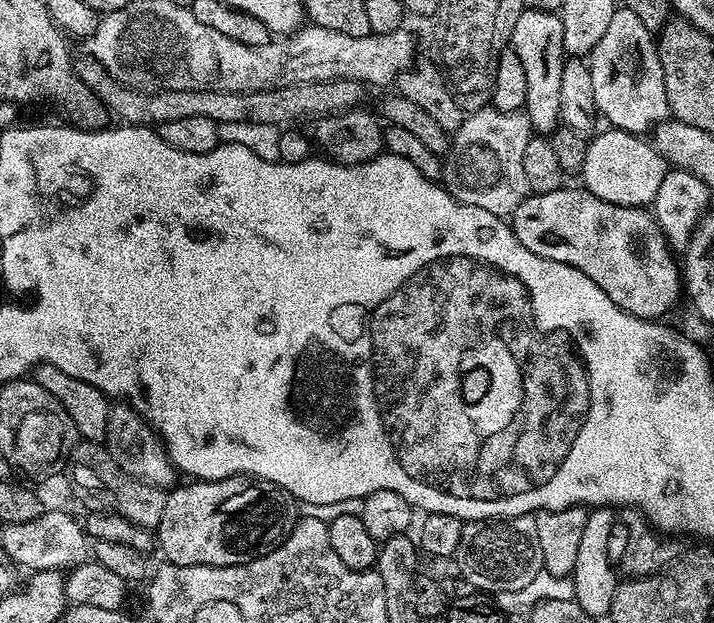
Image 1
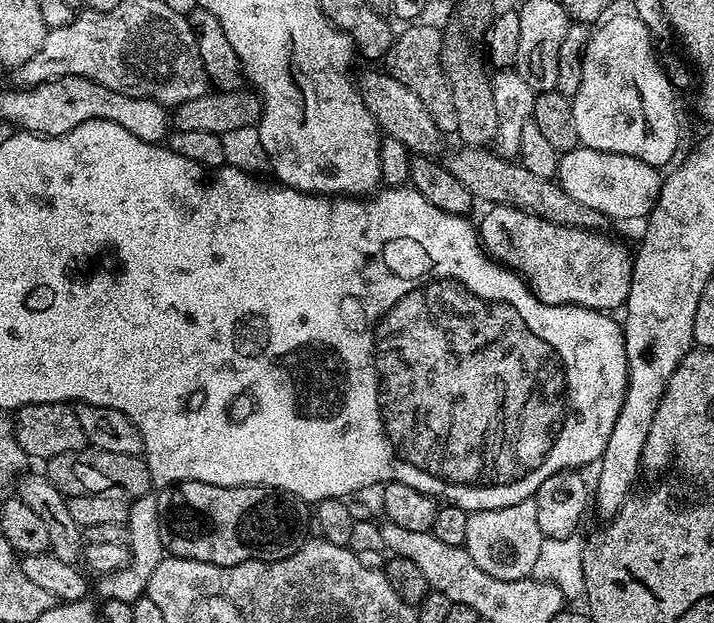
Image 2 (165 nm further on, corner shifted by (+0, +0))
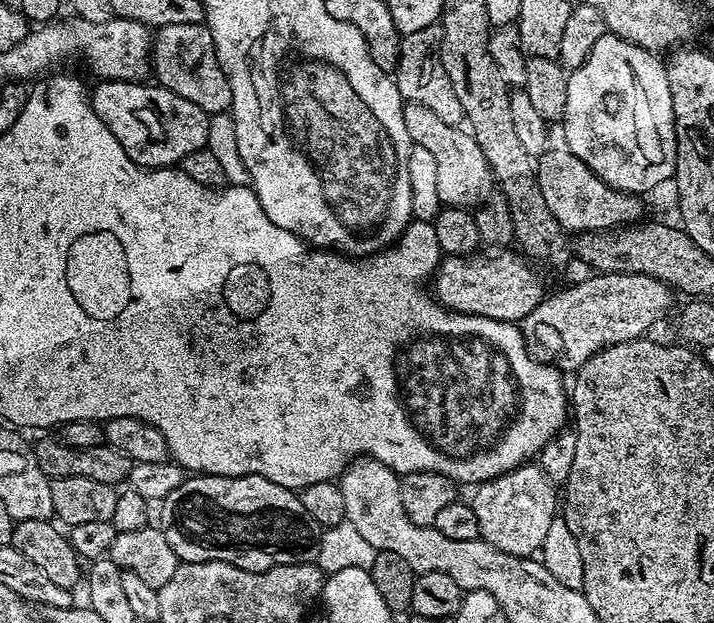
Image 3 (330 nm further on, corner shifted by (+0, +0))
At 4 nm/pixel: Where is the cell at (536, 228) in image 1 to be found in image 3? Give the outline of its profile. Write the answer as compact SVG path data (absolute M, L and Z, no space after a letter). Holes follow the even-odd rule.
M512 250L497 251L500 252L497 256L444 256L434 273L435 299L451 312L495 320L524 321L526 314L540 304L546 289L540 285L540 276L532 269L535 267L525 257L508 251Z

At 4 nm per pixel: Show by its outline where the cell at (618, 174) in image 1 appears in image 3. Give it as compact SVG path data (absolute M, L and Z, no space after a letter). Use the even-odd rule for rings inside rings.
M549 147L543 155L537 157L536 177L546 206L566 232L579 234L605 231L635 223L639 219L637 212L642 206L641 203L639 206L639 199L633 193L612 189L567 147L559 147Z

